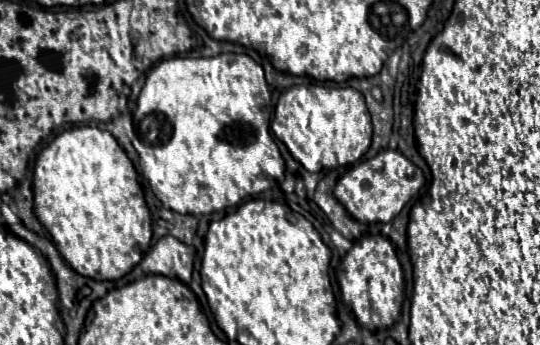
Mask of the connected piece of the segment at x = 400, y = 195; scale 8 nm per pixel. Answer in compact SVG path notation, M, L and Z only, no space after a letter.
M385 149L373 159L353 165L335 185L335 197L349 215L361 223L387 223L399 215L403 205L419 191L425 177L417 165L413 165L401 151Z

